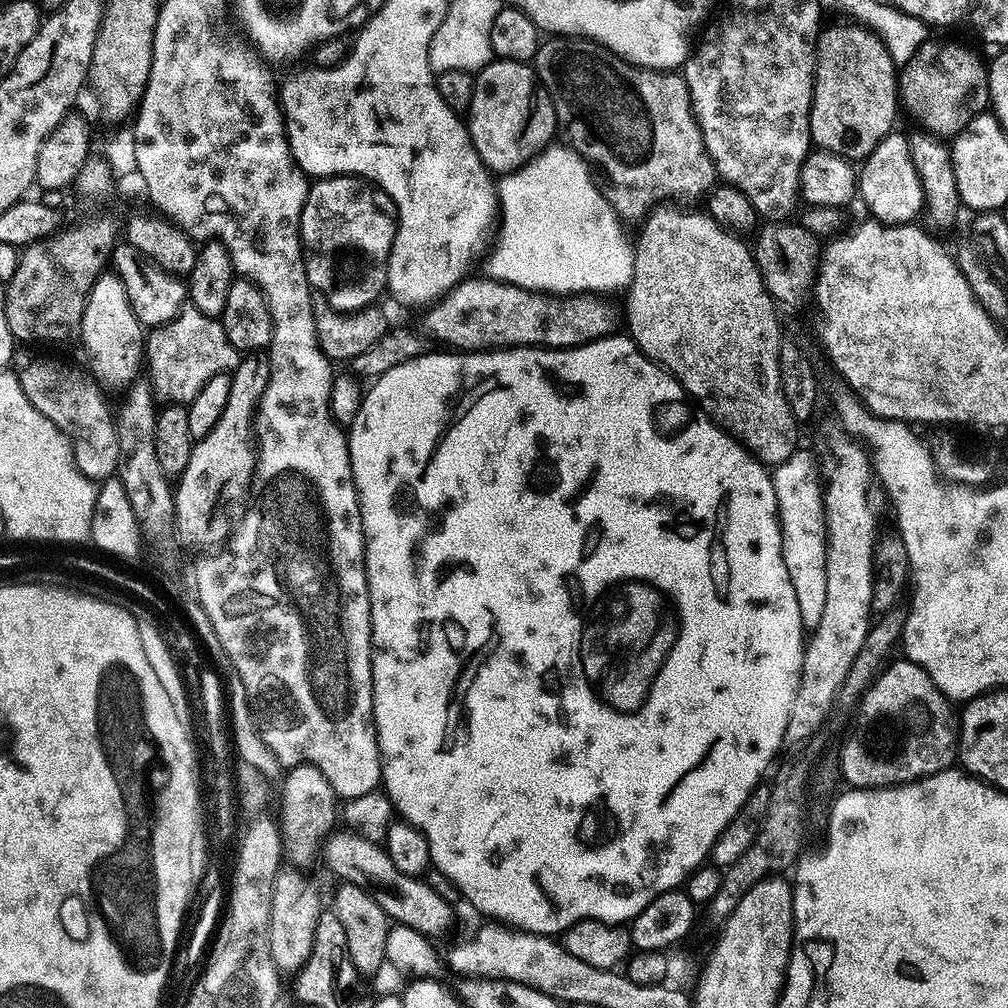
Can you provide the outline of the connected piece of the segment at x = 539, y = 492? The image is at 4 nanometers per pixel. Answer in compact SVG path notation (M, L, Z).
M609 334L609 335L606 335L606 336L601 336L601 337L600 337L600 339L598 339L598 340L591 340L591 342L589 342L589 344L578 344L578 345L576 345L576 347L575 347L575 348L501 348L501 349L499 349L499 350L485 350L485 351L482 351L482 352L458 352L458 351L455 351L455 350L440 350L440 351L444 351L444 352L429 352L429 350L428 350L428 351L425 351L425 352L424 352L424 353L423 353L423 354L421 354L421 355L418 355L418 356L416 356L416 357L414 357L414 358L412 358L412 359L408 359L408 360L406 360L406 361L404 361L404 362L402 362L402 363L401 363L401 364L400 364L400 365L398 365L398 366L394 366L394 368L393 368L393 369L390 369L390 370L386 370L386 372L385 372L385 373L383 373L383 374L381 374L381 376L378 376L378 377L375 377L375 379L373 379L373 380L372 380L372 381L371 381L371 384L372 384L372 389L370 389L370 390L369 390L369 392L368 392L368 389L367 389L367 391L365 391L365 392L364 392L364 393L363 393L363 396L362 396L362 399L361 399L361 402L360 402L360 409L359 409L359 410L358 410L358 414L357 414L357 415L356 415L356 416L355 416L355 418L354 418L354 419L352 419L352 422L351 422L351 425L350 425L350 427L349 427L349 428L348 428L348 429L347 429L347 432L346 432L346 435L347 435L347 437L348 437L348 453L349 453L349 454L350 454L350 466L351 466L351 467L352 467L352 481L353 481L353 482L354 482L354 486L355 486L355 487L356 487L356 497L357 497L357 498L358 498L358 502L359 502L359 503L360 503L360 521L361 521L361 522L362 522L362 530L363 530L363 531L364 531L364 569L365 569L365 570L366 570L366 574L367 574L367 575L368 575L368 597L369 597L369 598L370 598L370 614L371 614L371 615L372 615L372 717L373 717L373 718L374 718L374 722L375 722L375 723L376 723L376 737L377 737L377 738L378 738L378 746L379 746L379 747L380 747L380 775L381 775L381 777L382 777L382 788L383 788L383 791L384 791L384 792L385 792L385 793L386 793L386 795L387 795L387 797L388 797L388 798L389 798L389 799L390 799L390 801L391 801L391 804L392 804L392 807L393 807L393 809L395 809L395 811L396 811L396 812L397 812L397 813L399 813L399 814L400 814L400 812L401 812L401 814L402 814L402 815L404 815L404 816L401 816L401 817L403 817L403 819L404 819L404 820L405 820L405 821L407 821L407 823L410 823L410 824L412 824L412 825L413 825L413 826L415 826L415 828L416 828L416 829L418 829L418 831L420 831L420 832L421 832L421 833L422 833L422 834L423 834L423 836L424 836L424 837L425 837L425 838L426 838L426 842L427 842L427 843L428 843L428 845L429 845L429 846L430 846L430 858L431 858L431 859L432 859L432 863L431 863L431 867L433 867L433 868L437 868L437 869L438 869L438 871L439 871L439 872L441 872L441 873L442 873L442 874L446 874L446 878L450 878L450 882L454 882L454 886L455 886L455 887L456 887L456 889L457 889L457 890L458 890L458 891L460 891L460 895L461 895L461 897L463 897L463 899L464 899L464 900L465 900L465 901L467 901L467 900L469 900L469 902L470 902L470 903L472 903L472 904L473 904L473 906L474 906L474 907L476 907L476 908L477 908L477 910L478 910L478 911L480 911L480 912L481 912L481 914L482 914L482 915L484 915L484 918L495 918L495 919L496 919L496 920L497 920L497 921L500 921L500 922L503 922L503 923L505 923L505 924L507 924L507 925L509 925L509 926L511 926L511 927L513 927L513 928L519 928L519 929L520 929L520 931L522 931L522 932L533 932L533 933L534 933L534 934L538 934L538 935L539 935L539 936L550 936L550 937L555 937L555 936L556 936L556 935L557 935L557 934L562 934L562 933L564 933L564 931L565 931L565 930L567 930L567 928L569 928L569 926L571 926L571 924L576 924L576 923L578 923L578 922L579 922L579 920L601 920L601 921L602 921L602 922L606 922L606 923L607 923L607 924L618 924L618 925L623 925L623 924L624 924L624 923L625 923L625 922L630 922L630 921L631 921L631 920L633 920L633 919L634 919L634 917L636 917L636 916L637 916L637 914L639 914L639 913L640 913L640 912L641 912L641 910L642 910L642 909L644 909L644 908L645 908L645 906L646 906L646 905L647 905L647 904L649 904L649 903L650 903L650 902L654 902L654 898L658 898L658 894L662 894L662 893L663 893L663 892L670 892L670 891L673 891L673 890L676 890L676 889L679 889L679 888L680 888L680 887L681 887L681 885L683 885L683 884L684 884L684 883L685 883L685 881L687 881L687 879L688 879L688 877L689 877L689 876L691 876L691 875L692 875L692 873L693 873L693 872L695 872L695 871L696 871L696 869L697 869L697 868L699 868L699 867L701 867L701 865L703 865L703 864L704 864L704 863L705 863L705 861L707 861L707 860L708 860L708 859L709 859L709 857L711 857L711 855L712 855L712 847L713 847L713 846L714 846L714 842L715 842L715 841L716 841L716 839L717 839L717 838L718 838L718 834L722 834L722 830L726 830L726 826L727 826L727 825L728 825L728 824L729 824L729 822L731 822L731 821L732 821L732 819L734 819L734 817L736 817L736 816L737 816L737 815L738 815L738 814L739 814L739 812L740 812L740 811L741 811L741 810L742 810L742 806L743 806L743 805L744 805L744 804L745 804L745 802L747 802L747 800L748 800L748 799L749 799L749 798L750 798L750 794L751 794L751 793L752 793L752 791L754 791L754 790L755 790L755 789L756 789L756 788L757 788L757 787L758 787L758 785L759 785L759 784L760 784L760 783L761 783L761 781L763 781L763 780L760 780L760 779L762 779L762 778L763 778L763 776L764 776L764 771L766 771L766 770L767 770L767 768L768 768L768 767L770 767L770 766L771 766L771 764L772 764L772 759L774 759L774 758L775 758L775 756L776 756L776 755L778 755L778 754L779 754L779 752L780 752L780 747L782 747L782 746L783 746L783 747L785 747L785 744L786 744L786 741L785 741L785 738L784 738L784 735L785 735L785 734L786 734L786 722L790 722L790 706L794 706L794 698L795 698L795 697L796 697L796 695L797 695L797 694L798 694L798 686L799 686L799 685L800 685L800 675L801 675L801 674L802 674L802 666L803 666L803 665L804 665L804 650L805 650L805 647L806 647L806 629L805 629L805 626L804 626L804 623L803 623L803 622L802 622L802 614L798 614L798 598L794 598L794 586L793 586L793 585L792 585L792 583L791 583L791 582L790 582L790 574L789 574L789 573L788 573L788 571L787 571L787 570L786 570L786 562L785 562L785 561L784 561L784 559L783 559L783 558L782 558L782 538L781 538L781 537L780 537L780 517L779 517L779 516L777 516L777 514L776 514L776 495L775 495L775 494L774 494L774 486L773 486L773 485L772 485L772 484L771 484L771 483L770 483L770 472L769 472L769 469L768 469L768 468L767 468L767 467L764 467L764 466L762 466L762 465L761 465L761 463L760 463L760 461L759 461L759 460L757 460L757 459L755 459L755 458L754 458L754 457L753 457L753 455L752 455L752 453L751 453L751 452L749 452L749 451L748 451L748 449L747 449L747 448L745 448L745 447L744 447L744 445L743 445L743 444L741 444L741 443L740 443L740 441L739 441L739 440L737 440L737 439L736 439L736 437L734 437L734 436L729 436L729 435L728 435L728 433L727 433L727 432L725 432L725 431L724 431L724 429L723 429L723 428L721 428L721 427L719 427L719 426L714 426L714 424L713 424L713 421L712 421L712 420L711 420L711 419L709 419L709 417L708 417L708 416L707 416L707 415L704 415L704 414L699 414L699 415L700 415L700 416L692 416L692 412L691 412L691 410L690 410L690 409L688 409L688 408L687 408L687 406L686 406L686 405L684 405L684 404L683 404L683 402L682 402L682 401L680 401L680 396L681 396L681 397L682 397L682 389L681 389L681 387L680 387L680 385L679 385L679 384L677 384L677 383L676 383L676 381L675 381L675 380L673 380L673 379L672 379L672 377L671 377L671 376L669 376L669 375L668 375L668 373L667 373L667 372L665 372L665 371L664 371L664 369L663 369L663 368L661 368L661 367L660 367L660 365L659 365L659 364L655 364L655 362L654 362L654 361L652 361L652 360L650 360L650 359L648 359L648 357L647 357L647 356L645 356L645 355L644 355L644 353L643 353L643 352L641 352L641 350L640 350L640 348L639 348L639 347L638 347L638 345L637 345L637 344L635 344L635 343L634 343L634 342L633 342L633 341L632 341L632 338L631 338L631 336L629 336L629 335L627 335L627 334L621 334L621 336L616 336L616 335L617 335L617 334Z

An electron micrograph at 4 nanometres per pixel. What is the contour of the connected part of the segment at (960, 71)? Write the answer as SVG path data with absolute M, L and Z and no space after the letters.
M929 38L903 65L898 76L898 96L904 104L921 120L925 129L936 134L961 132L972 121L974 114L980 114L989 107L988 69L985 61L980 61L964 44L951 44L948 40Z

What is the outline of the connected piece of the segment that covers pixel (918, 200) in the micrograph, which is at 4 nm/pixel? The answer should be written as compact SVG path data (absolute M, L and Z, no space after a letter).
M894 130L869 156L865 156L858 172L858 196L864 199L869 208L871 219L881 224L907 224L917 219L920 208L925 207L922 182L918 178L918 170L914 170L914 162L910 158L910 146L907 135L900 130Z

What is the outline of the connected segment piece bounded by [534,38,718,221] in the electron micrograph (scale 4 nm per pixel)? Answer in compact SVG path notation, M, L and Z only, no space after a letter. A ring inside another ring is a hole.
M587 38L545 39L536 52L534 67L563 123L581 124L593 132L596 144L579 145L578 151L593 169L604 171L608 185L603 185L603 194L625 221L639 221L661 202L671 201L671 196L703 197L717 183L716 167L692 113L692 99L683 75L672 70L639 68Z

